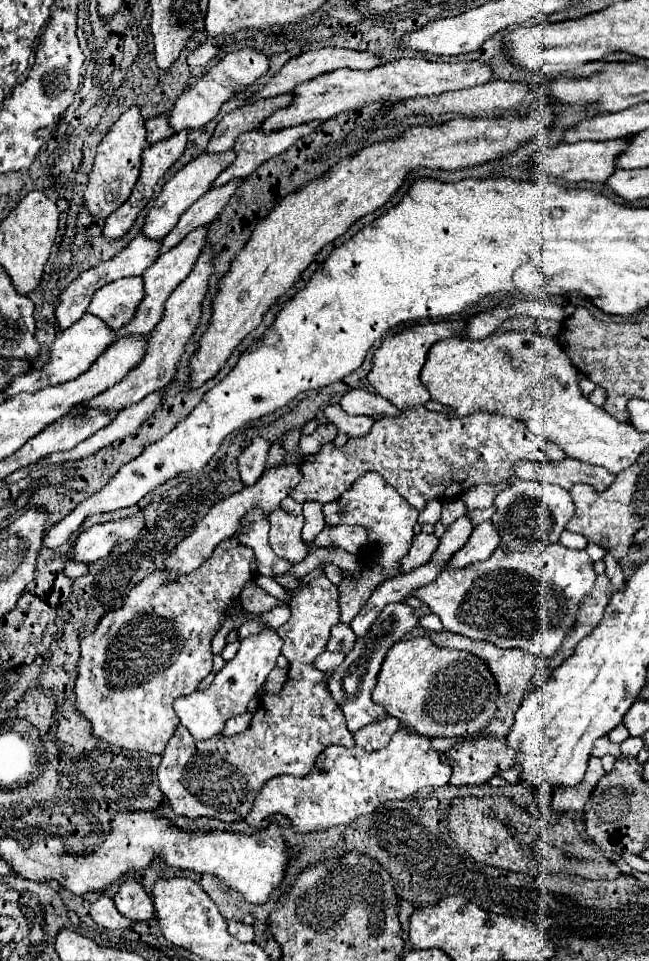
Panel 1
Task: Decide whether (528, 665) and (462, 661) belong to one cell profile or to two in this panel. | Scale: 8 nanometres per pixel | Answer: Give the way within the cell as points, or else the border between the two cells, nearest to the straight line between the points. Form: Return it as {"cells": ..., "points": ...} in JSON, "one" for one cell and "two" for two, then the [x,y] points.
{"cells":"two","points":[[430,639],[436,646],[450,650],[470,652],[470,654],[481,658],[497,682],[498,695],[496,703]]}

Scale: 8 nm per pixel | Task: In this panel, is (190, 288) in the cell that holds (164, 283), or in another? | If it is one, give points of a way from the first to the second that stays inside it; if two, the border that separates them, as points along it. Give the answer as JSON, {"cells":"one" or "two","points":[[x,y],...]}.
{"cells":"two","points":[[163,311],[170,294],[175,290],[175,287],[179,286],[179,283],[183,282],[183,279],[187,278],[187,275],[194,269],[197,262]]}

